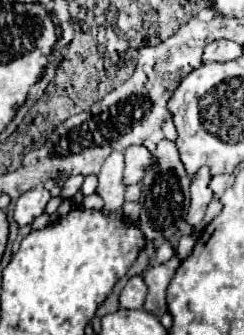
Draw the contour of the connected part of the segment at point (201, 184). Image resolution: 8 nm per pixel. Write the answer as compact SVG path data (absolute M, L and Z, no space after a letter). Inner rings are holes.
M206 169L198 171L198 175L194 177L192 181L192 187L190 187L190 193L192 193L192 201L190 201L190 211L186 215L186 223L190 227L196 227L202 223L204 219L204 213L206 213L206 207L212 199L212 189L210 189L210 175Z

